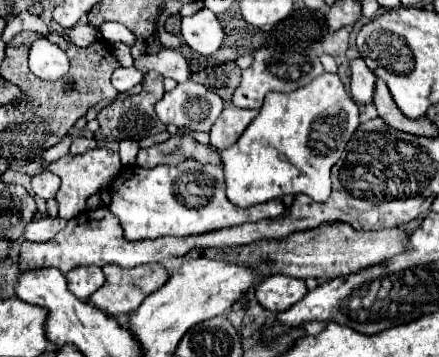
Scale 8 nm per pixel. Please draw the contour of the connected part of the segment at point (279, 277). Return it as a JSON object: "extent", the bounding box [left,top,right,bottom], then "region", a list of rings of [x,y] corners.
{"extent":[256,274,306,312],"region":[[[274,274],[264,278],[260,284],[256,284],[256,300],[270,312],[284,312],[296,302],[300,302],[306,294],[306,282],[284,276],[284,274]]]}

